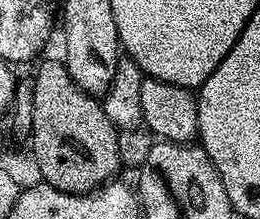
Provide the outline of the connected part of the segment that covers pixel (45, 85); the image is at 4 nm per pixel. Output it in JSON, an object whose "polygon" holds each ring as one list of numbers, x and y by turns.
{"polygon":[[64,61,45,62,31,78,33,84,34,122,31,137,33,158,37,161,40,177,47,184,68,194,86,195,90,190,98,190,106,182,118,177,117,169,121,166,121,142,117,139,118,127,107,120,104,105,94,95,83,92,71,80]]}

